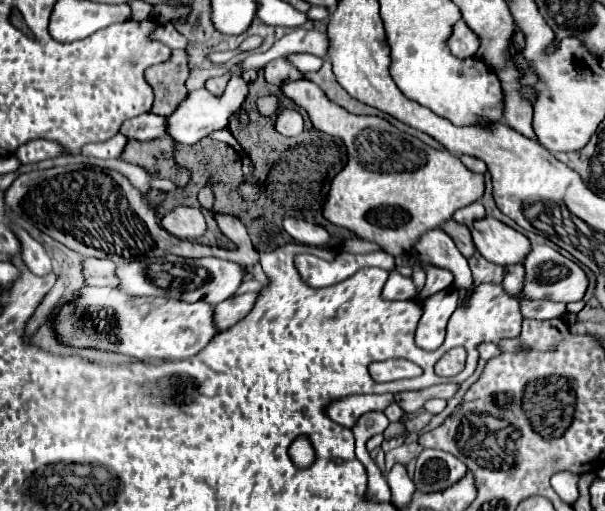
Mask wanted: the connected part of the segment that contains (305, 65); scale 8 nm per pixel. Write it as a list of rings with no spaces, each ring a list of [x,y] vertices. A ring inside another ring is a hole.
[[[299,53],[299,55],[291,55],[287,57],[295,67],[299,67],[301,71],[313,71],[313,69],[319,69],[323,65],[323,59],[315,57],[315,55],[309,55],[309,53]]]

